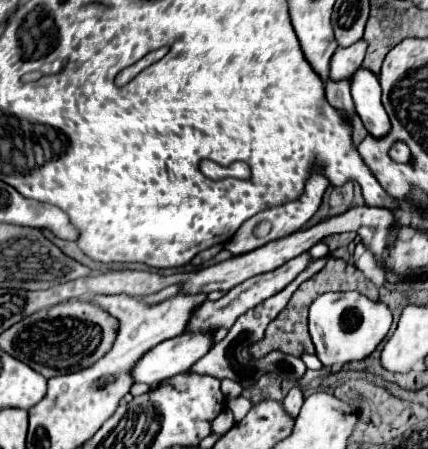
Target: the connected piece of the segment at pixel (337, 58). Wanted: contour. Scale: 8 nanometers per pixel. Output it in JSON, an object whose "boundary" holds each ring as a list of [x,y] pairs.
{"boundary":[[[364,39],[352,43],[350,47],[338,47],[330,59],[330,77],[348,77],[350,79],[350,73],[354,73],[354,69],[358,69],[358,65],[362,65],[364,53],[366,53]]]}

